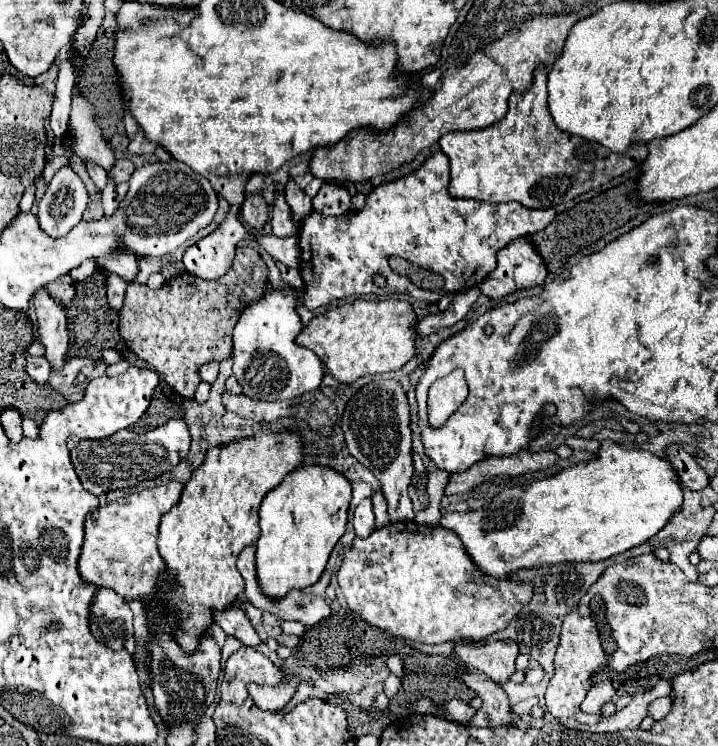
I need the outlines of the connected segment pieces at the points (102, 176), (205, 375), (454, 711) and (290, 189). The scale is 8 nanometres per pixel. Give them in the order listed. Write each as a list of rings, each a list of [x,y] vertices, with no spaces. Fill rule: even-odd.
[[[86,162],[86,170],[88,170],[88,174],[90,174],[90,178],[94,180],[94,184],[96,184],[96,188],[104,188],[106,186],[106,172],[104,172],[104,168],[100,168],[98,164],[94,164],[94,162]]]
[[[206,362],[200,366],[200,378],[208,384],[212,384],[218,376],[218,362]]]
[[[450,700],[450,702],[444,706],[444,710],[448,710],[448,714],[450,714],[454,720],[458,720],[458,722],[468,722],[468,720],[476,714],[476,710],[474,710],[470,704],[462,702],[462,700]]]
[[[291,177],[286,184],[286,202],[292,208],[292,218],[298,222],[298,226],[302,224],[304,216],[312,212],[312,200],[296,186]]]

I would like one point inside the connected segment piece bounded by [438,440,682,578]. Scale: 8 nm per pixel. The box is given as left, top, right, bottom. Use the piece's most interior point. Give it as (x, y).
(591, 511)

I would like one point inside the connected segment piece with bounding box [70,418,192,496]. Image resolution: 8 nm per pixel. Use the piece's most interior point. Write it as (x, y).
(125, 459)

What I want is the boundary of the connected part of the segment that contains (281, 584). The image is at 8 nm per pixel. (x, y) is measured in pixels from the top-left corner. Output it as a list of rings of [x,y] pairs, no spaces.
[[[308,466],[298,468],[286,480],[270,490],[260,506],[260,538],[256,542],[256,578],[260,584],[260,590],[272,600],[282,600],[290,590],[302,590],[318,582],[322,576],[326,562],[330,558],[332,548],[340,540],[340,536],[346,532],[346,516],[348,516],[348,504],[352,498],[352,486],[350,482],[338,474],[332,468],[324,466]]]

